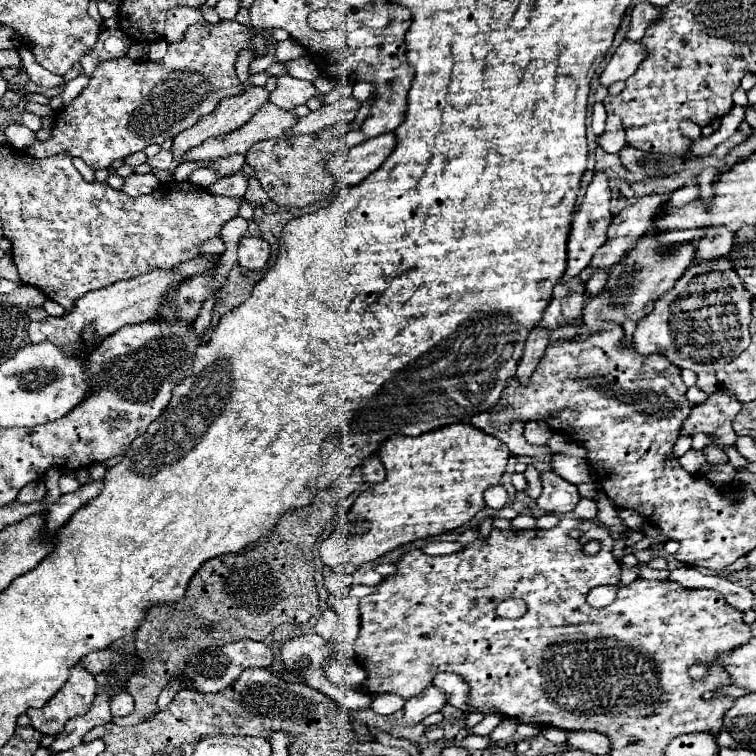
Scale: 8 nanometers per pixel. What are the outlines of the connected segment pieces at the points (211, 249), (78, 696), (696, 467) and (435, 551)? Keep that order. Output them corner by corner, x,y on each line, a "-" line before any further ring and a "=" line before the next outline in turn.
213,238
213,240
207,240
201,248
199,248
201,254
223,254
225,252
225,244
221,238
=
75,666
71,668
71,676
65,686
43,708
29,708
27,716
31,718
35,730
47,736
57,736
71,718
83,716
87,708
91,708
95,694
97,684
93,674
=
689,450
685,456
681,456
679,464
693,476
705,476
711,470
711,466
705,460
705,454
697,452
697,450
=
427,542
423,552
431,554
431,556
443,556
443,554
453,554
453,552
461,552
465,550
463,544
459,542

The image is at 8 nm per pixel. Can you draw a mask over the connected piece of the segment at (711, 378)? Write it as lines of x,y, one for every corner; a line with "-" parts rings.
703,372
697,376
697,386
705,392
705,394
713,394
717,390
717,380
715,380
715,373

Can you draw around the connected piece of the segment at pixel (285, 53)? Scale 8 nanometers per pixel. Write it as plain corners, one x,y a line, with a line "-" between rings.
285,40
285,42
277,42
277,60
279,62
287,62
287,60
295,60
305,56
305,48
295,42
295,40

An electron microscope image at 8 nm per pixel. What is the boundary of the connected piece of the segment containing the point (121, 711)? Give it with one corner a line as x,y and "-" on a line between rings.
123,692
123,694
117,694
113,696
111,700
111,714
117,718
117,716
127,716
133,712
133,698
131,694

